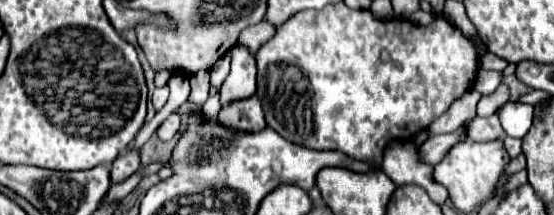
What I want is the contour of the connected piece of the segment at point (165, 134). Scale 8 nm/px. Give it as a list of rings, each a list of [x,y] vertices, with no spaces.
[[[171,114],[171,116],[157,128],[157,136],[159,136],[161,140],[171,140],[177,130],[179,130],[179,114]]]

